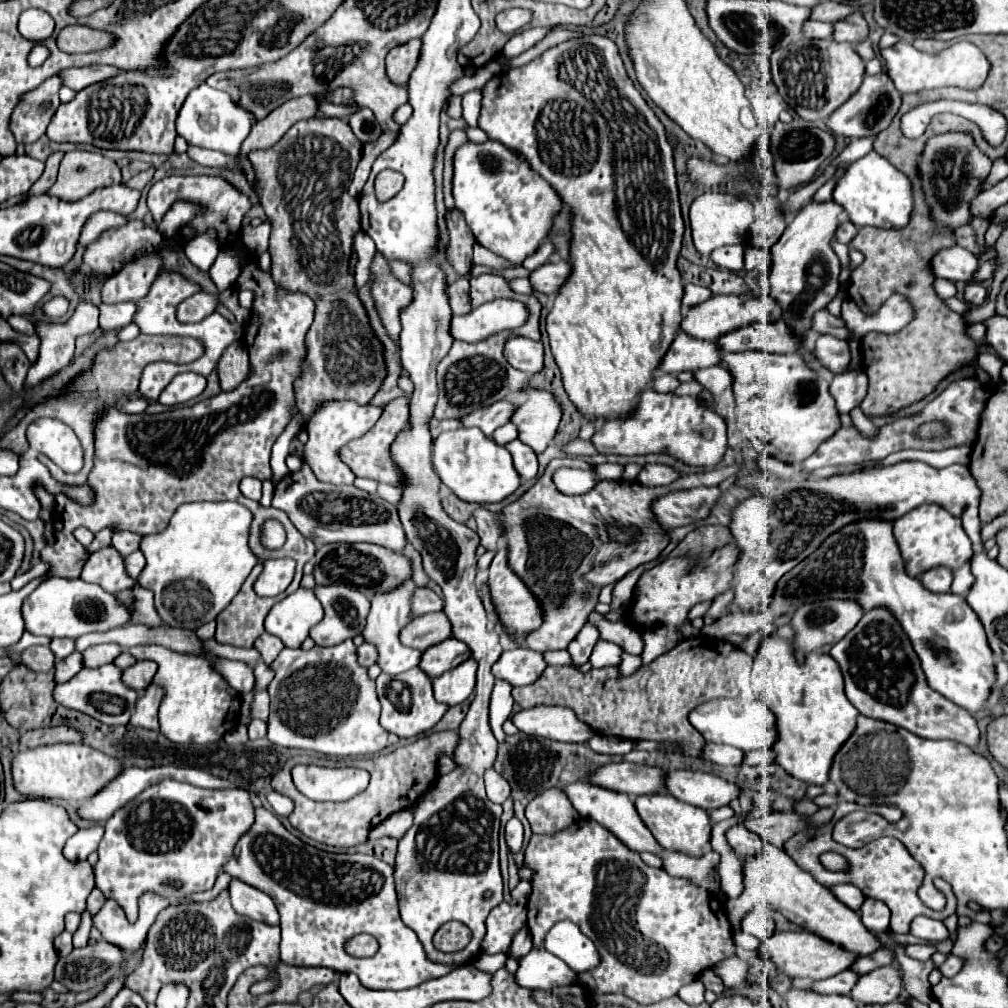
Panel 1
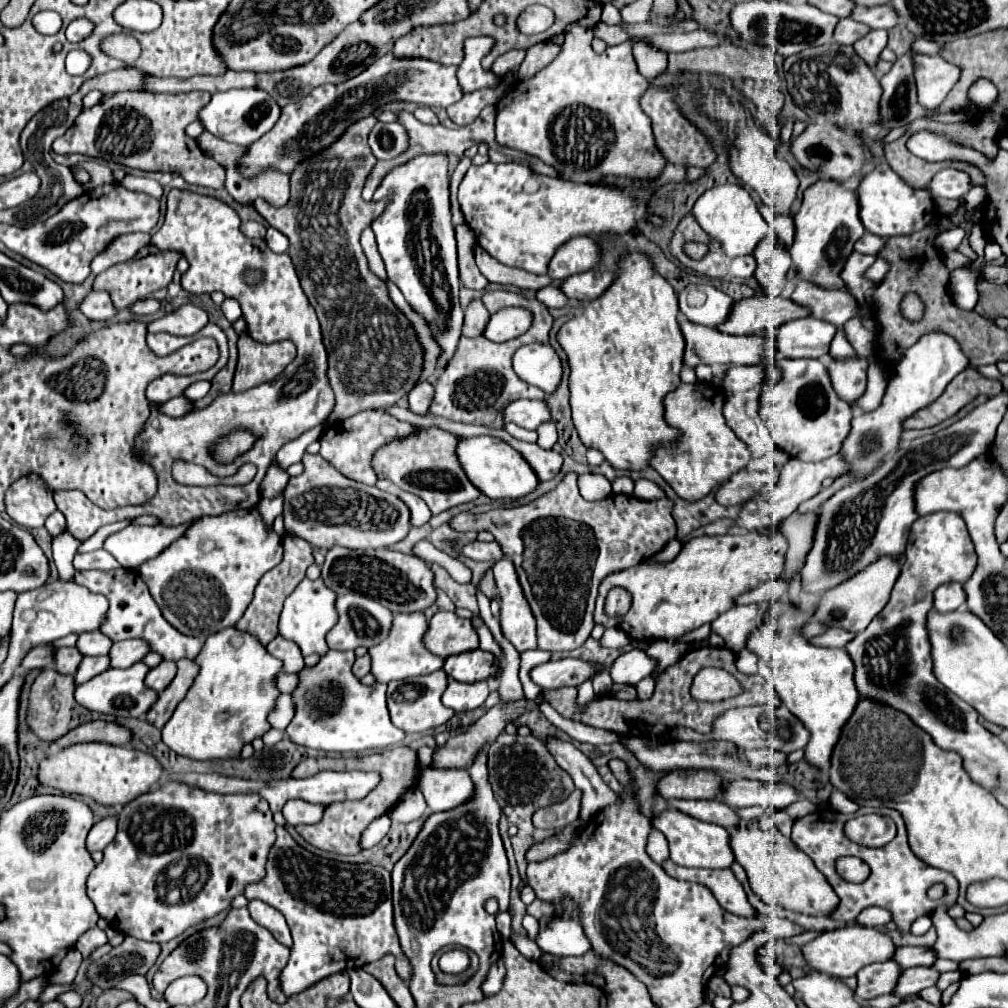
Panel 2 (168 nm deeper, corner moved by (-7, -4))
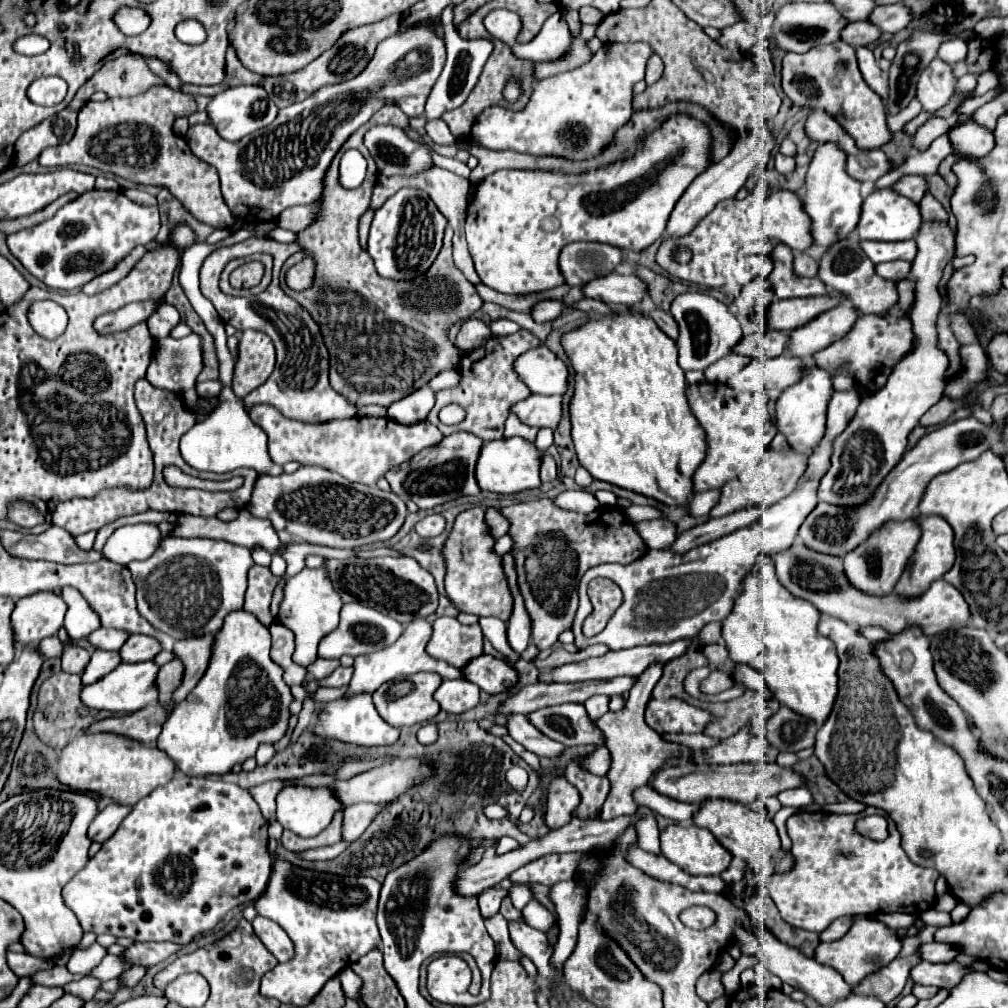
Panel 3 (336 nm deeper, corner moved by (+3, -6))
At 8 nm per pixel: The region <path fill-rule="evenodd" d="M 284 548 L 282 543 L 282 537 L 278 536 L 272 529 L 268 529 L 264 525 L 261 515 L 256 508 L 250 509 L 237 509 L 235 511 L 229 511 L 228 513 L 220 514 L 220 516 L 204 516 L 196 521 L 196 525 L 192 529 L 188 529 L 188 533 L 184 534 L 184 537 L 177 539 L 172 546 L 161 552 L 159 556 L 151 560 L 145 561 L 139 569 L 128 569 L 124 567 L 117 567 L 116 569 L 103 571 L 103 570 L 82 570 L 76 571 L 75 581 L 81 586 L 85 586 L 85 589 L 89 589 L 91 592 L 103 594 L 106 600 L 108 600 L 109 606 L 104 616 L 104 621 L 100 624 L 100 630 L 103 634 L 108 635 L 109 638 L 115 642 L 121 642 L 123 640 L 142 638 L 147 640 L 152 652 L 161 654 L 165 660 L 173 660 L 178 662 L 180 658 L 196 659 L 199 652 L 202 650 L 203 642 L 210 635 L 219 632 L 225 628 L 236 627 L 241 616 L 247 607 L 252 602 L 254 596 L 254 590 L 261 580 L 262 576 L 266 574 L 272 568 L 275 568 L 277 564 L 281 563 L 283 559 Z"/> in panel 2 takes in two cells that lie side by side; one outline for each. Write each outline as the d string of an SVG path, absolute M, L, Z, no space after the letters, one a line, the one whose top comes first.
M256 508L237 509L220 516L201 517L184 537L156 558L145 561L138 572L169 625L181 634L198 637L204 642L219 630L236 627L252 602L257 583L266 572L281 563L283 554L282 537L264 525Z
M117 567L109 571L77 570L75 581L91 592L103 594L105 599L108 600L108 610L103 623L100 624L100 630L102 630L103 634L108 635L113 643L142 638L147 640L152 652L161 654L165 660L175 662L178 662L180 658L196 659L199 652L201 652L203 642L198 637L181 634L165 620L147 585L140 577L138 569Z

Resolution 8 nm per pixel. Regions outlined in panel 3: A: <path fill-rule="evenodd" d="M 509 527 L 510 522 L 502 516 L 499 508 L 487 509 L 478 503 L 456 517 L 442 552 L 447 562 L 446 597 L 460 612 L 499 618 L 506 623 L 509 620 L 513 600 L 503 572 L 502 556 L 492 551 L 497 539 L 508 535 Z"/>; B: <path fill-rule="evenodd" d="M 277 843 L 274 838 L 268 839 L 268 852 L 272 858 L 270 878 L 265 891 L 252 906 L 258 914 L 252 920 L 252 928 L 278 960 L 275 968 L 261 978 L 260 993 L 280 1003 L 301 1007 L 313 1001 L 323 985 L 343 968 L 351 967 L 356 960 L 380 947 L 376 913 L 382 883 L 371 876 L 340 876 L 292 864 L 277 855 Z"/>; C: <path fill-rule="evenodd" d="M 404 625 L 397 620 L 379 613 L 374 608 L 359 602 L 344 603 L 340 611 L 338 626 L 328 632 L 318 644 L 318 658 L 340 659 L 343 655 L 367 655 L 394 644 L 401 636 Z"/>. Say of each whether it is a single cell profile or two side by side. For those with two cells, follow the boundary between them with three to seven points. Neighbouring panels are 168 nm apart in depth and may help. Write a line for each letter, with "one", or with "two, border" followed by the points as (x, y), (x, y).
A: two, border (486, 508), (483, 520), (487, 532), (496, 540)
B: two, border (258, 915), (274, 921), (292, 942), (292, 955), (285, 961), (278, 963)
C: one

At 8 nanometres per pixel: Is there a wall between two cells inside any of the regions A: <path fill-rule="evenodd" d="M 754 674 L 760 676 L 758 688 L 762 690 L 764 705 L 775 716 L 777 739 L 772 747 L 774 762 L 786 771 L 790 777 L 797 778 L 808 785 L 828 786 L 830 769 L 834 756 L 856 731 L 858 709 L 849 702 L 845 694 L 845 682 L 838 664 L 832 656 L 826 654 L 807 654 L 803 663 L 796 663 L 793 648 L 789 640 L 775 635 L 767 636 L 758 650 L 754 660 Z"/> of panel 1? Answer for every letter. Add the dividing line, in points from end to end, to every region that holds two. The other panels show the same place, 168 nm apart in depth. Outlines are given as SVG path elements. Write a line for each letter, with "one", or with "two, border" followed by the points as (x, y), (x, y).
A: one

